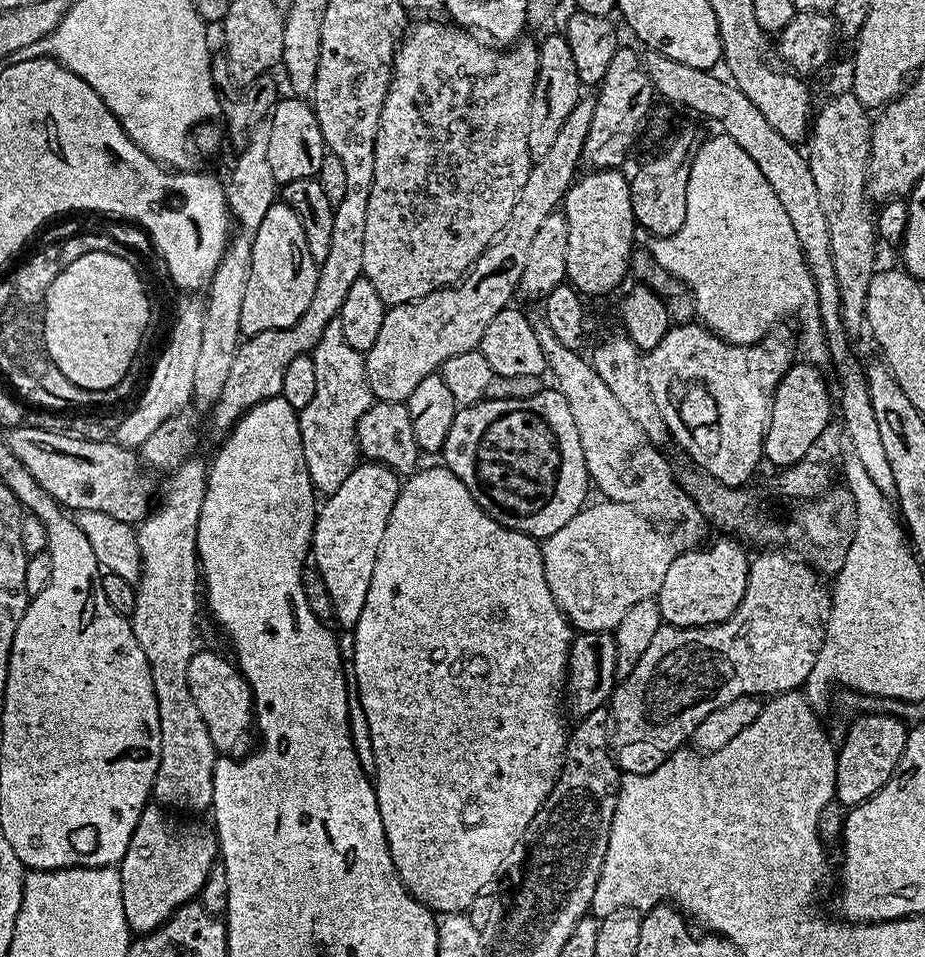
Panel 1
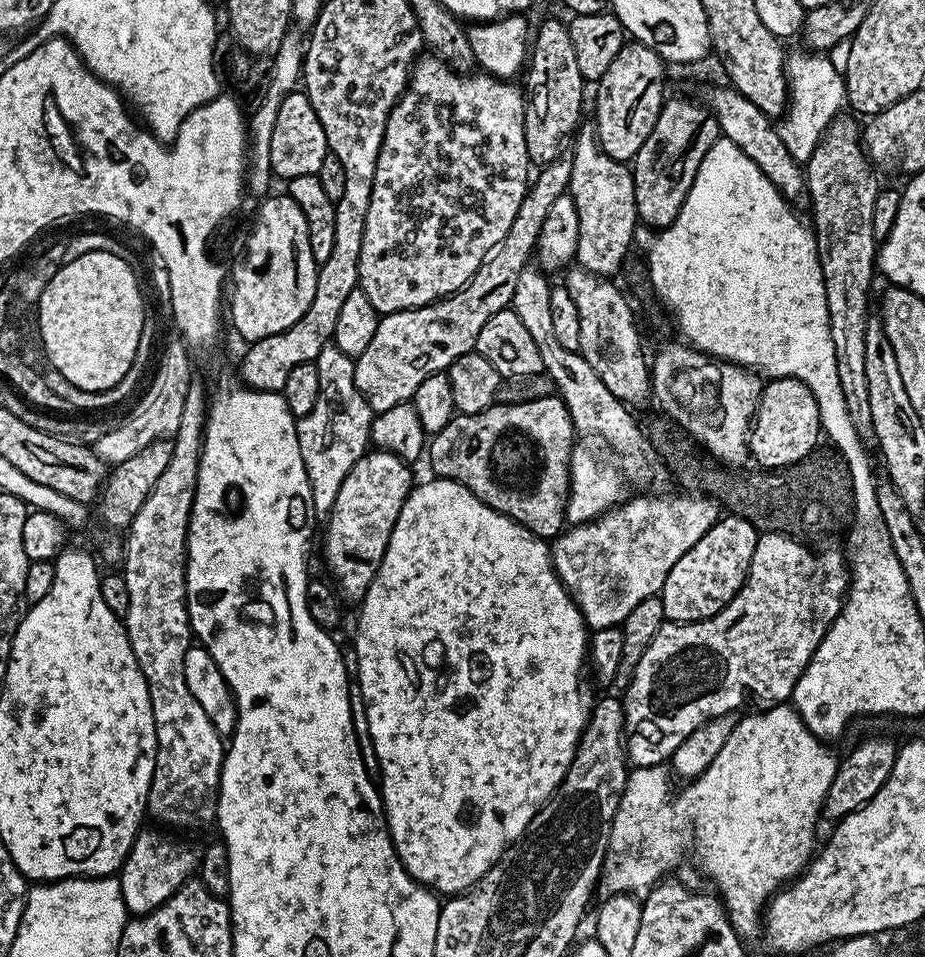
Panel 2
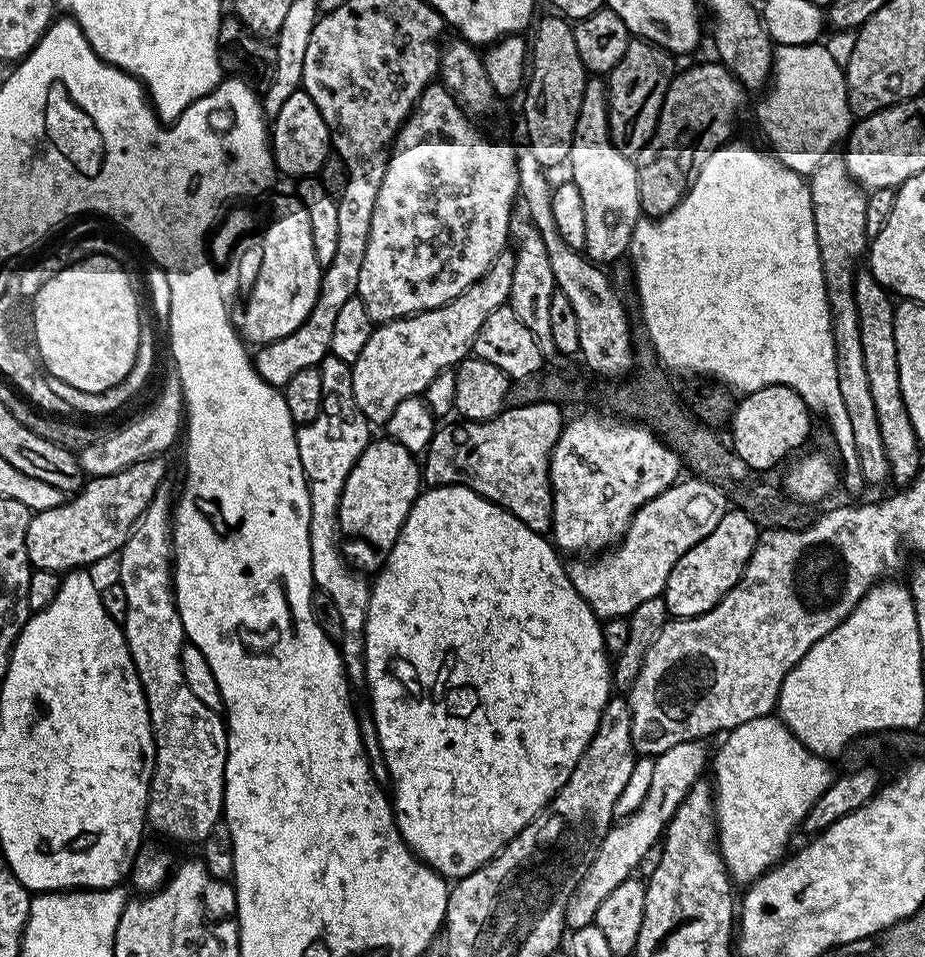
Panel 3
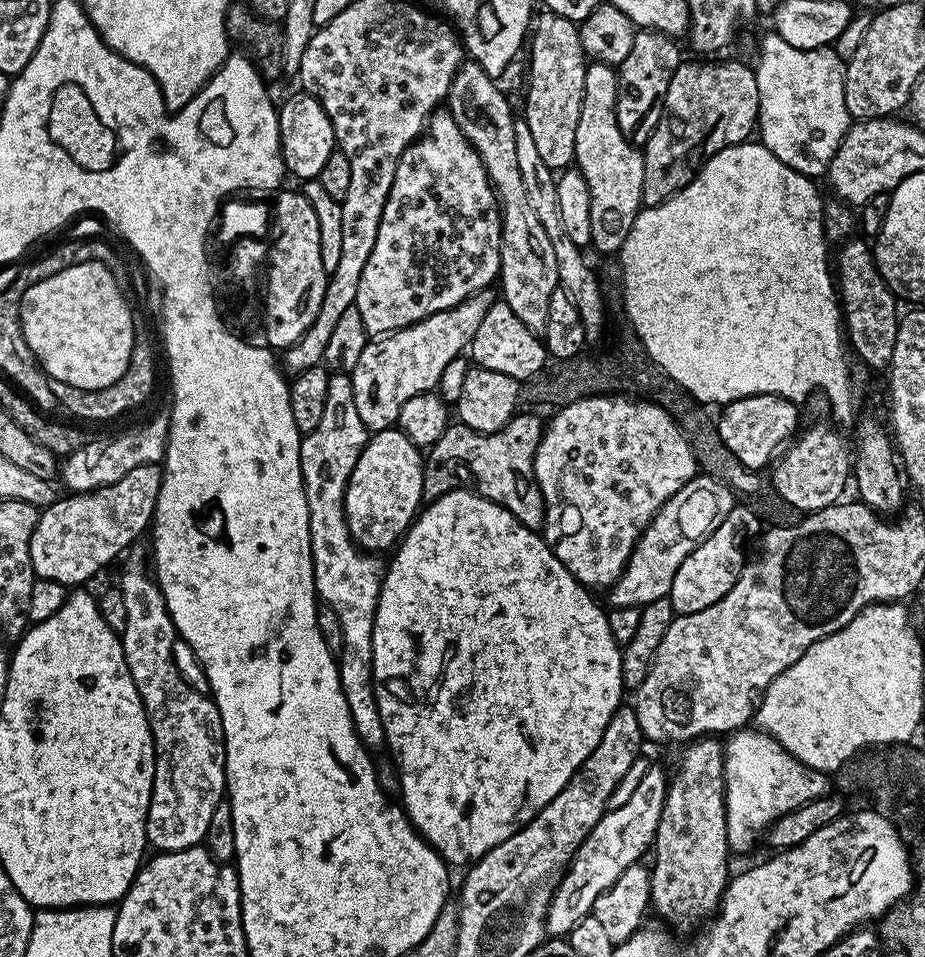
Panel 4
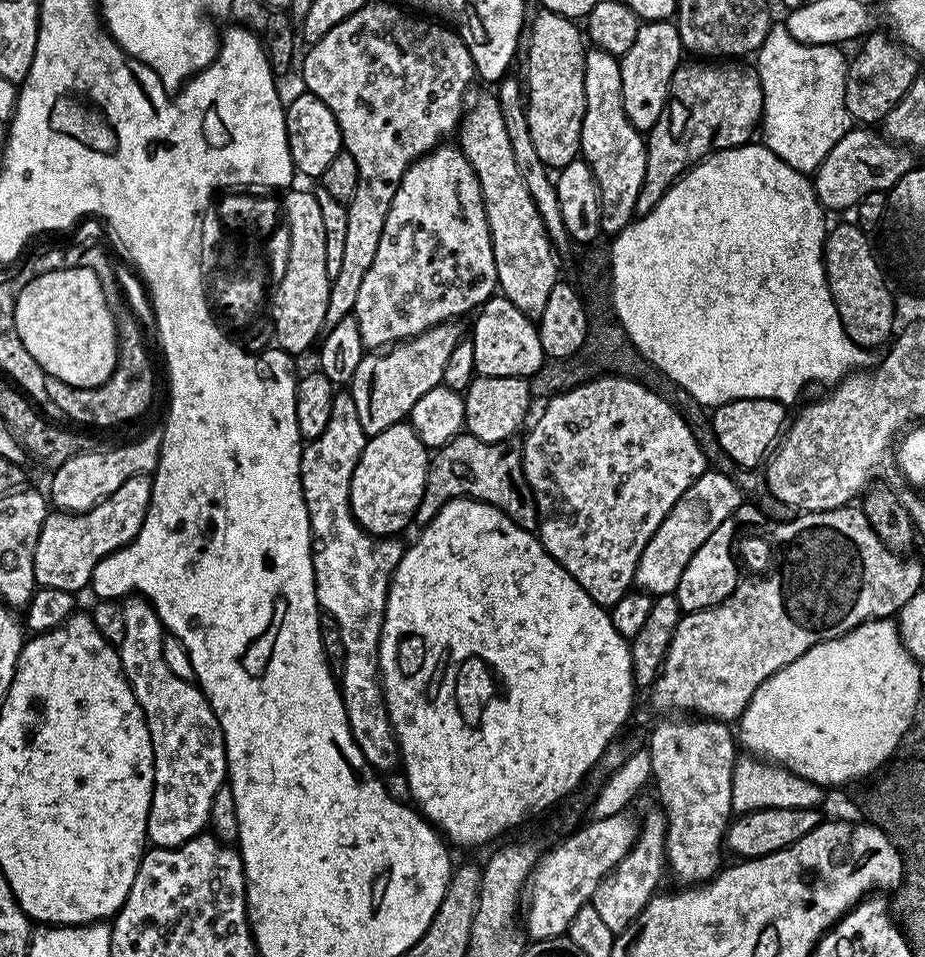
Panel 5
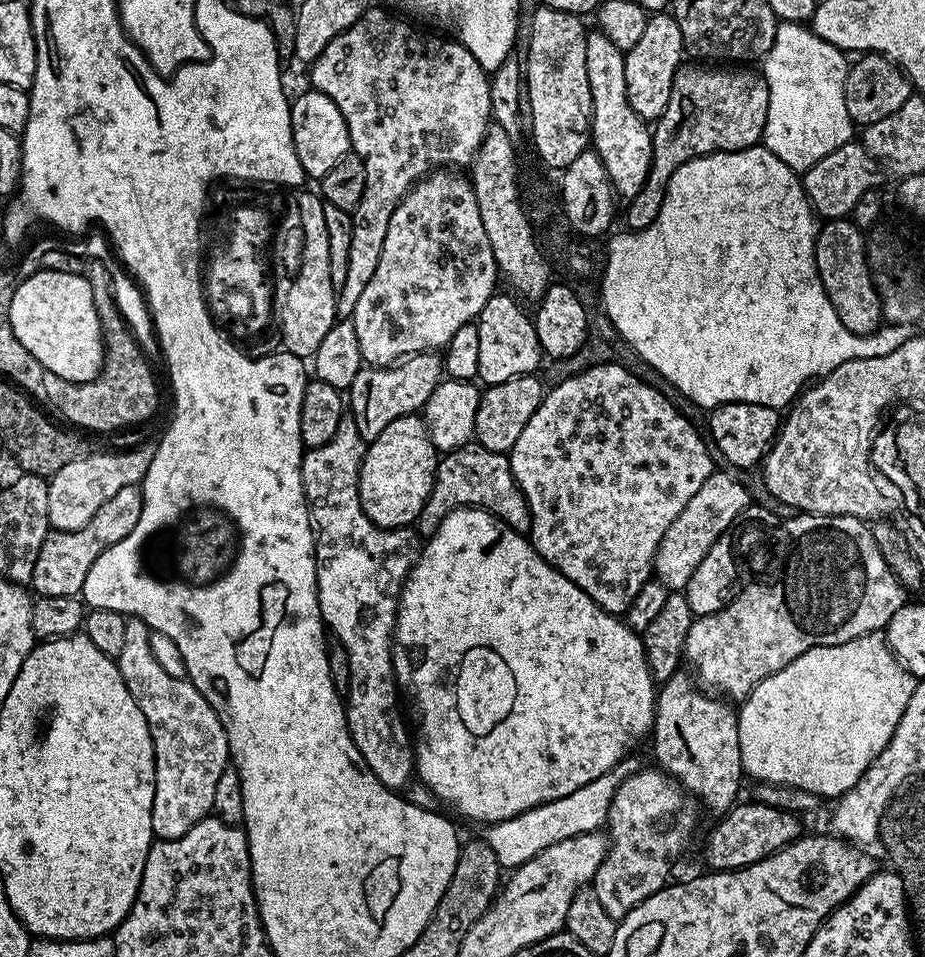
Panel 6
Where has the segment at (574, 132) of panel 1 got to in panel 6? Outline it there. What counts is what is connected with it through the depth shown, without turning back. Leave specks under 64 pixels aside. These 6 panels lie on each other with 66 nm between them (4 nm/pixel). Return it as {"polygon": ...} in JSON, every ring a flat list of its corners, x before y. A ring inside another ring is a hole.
{"polygon":[[435,351,418,352,386,368,361,367,350,389,350,415,358,426,360,437,371,442,390,426,390,422,419,413,444,375,444,365]]}

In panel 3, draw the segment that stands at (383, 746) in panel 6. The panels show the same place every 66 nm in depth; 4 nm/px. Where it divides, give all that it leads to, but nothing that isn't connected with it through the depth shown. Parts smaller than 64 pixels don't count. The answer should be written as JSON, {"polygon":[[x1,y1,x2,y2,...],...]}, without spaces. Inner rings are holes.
{"polygon":[[329,355,319,364,322,374,322,410,314,422,299,425,296,433,298,458,302,462,304,477,308,479,310,494,310,566,312,582,319,591,334,598,334,607,342,614,345,635,342,641,344,672,353,685,365,683,364,679,364,637,361,635,368,613,369,581,365,573,355,569,344,559,341,541,338,539,338,517,340,499,354,462,366,450,370,442,368,419,358,410,354,402,352,366]]}

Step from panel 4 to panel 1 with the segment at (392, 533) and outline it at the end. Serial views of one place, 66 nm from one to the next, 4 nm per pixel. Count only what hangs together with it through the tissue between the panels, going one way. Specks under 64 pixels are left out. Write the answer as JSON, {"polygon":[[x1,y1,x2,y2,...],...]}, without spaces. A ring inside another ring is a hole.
{"polygon":[[360,462,338,486,338,490,327,493,328,500,319,505,316,514,316,525,312,527,312,543,310,545,311,559,316,559,315,571,326,582,326,590,330,594,332,615,335,623,340,623,348,630,355,629,358,618,362,614,362,606,366,602,366,590,370,590,370,578,374,574,374,562,378,558,378,550,382,538,386,534,386,522,390,522,390,510,394,510,394,502,402,487,401,477,384,464,375,462]]}

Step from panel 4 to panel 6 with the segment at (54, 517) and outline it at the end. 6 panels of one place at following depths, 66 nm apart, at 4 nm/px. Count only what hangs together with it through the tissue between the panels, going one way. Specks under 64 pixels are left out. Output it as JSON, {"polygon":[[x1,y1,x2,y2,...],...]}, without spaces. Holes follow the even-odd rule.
{"polygon":[[126,486,126,490,118,490,86,526,73,532,49,531,47,538,42,542,42,550,38,550,38,562,34,562,34,574,30,585,33,593,41,596,50,594,70,594,75,596,83,593,86,574,90,574,90,566,98,562,98,554,110,550,134,526,138,526,138,517,142,515,142,502,144,493,137,486]]}

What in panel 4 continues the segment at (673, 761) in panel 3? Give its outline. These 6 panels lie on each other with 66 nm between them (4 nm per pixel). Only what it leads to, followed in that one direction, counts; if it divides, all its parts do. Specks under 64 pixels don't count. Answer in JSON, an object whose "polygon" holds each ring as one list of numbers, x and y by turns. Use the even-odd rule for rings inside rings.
{"polygon":[[658,766,646,770,641,782,635,787,634,794,624,806,609,808,604,817,594,826,594,830,582,842,582,846,573,856,567,872,564,873,548,907,546,932,552,938,567,937,569,932,590,915,598,894,602,894,630,866,641,863,644,851,653,847,658,822,662,818,662,806,668,793,669,773]]}

